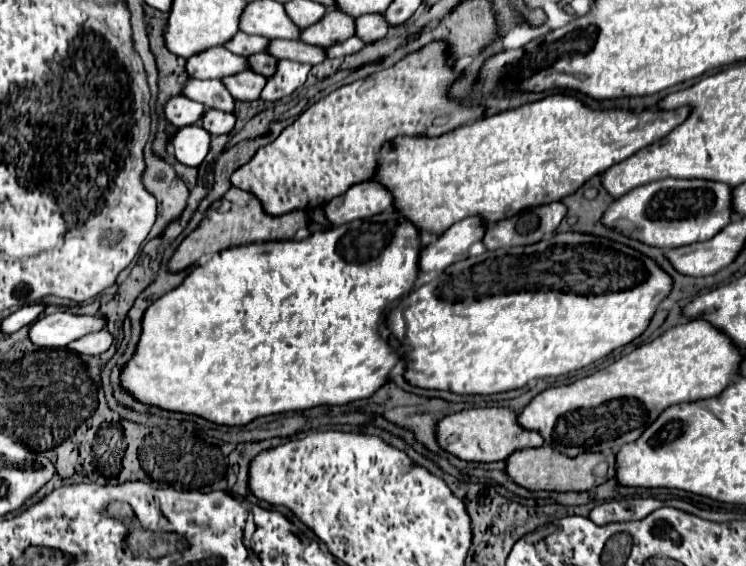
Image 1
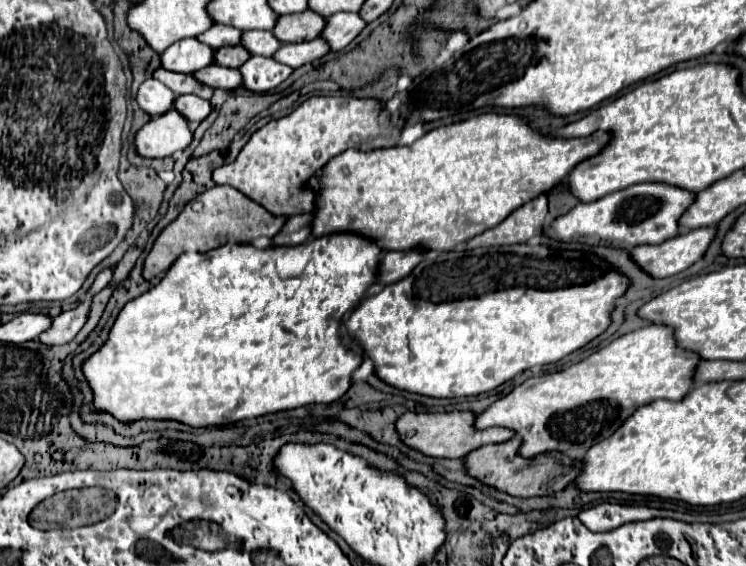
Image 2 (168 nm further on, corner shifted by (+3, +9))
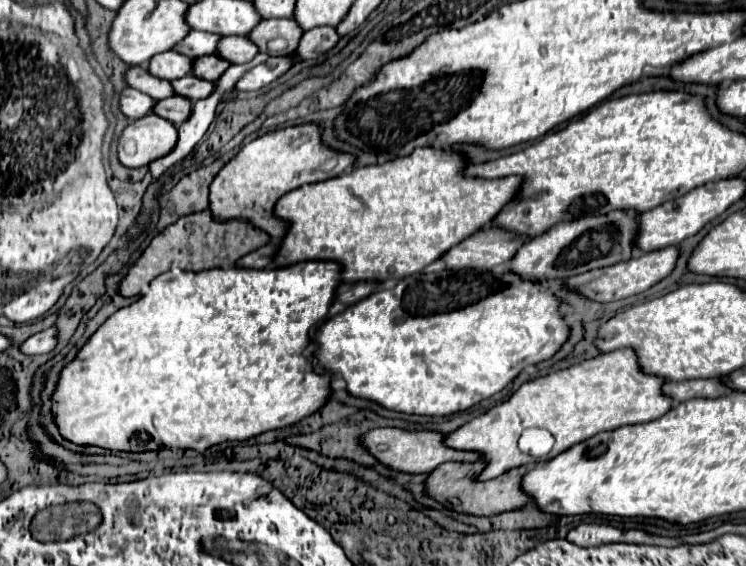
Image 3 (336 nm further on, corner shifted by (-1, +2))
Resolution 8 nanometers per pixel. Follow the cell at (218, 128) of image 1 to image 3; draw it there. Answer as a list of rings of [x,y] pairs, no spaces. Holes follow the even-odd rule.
[[[171,96],[165,100],[159,100],[153,108],[155,114],[159,114],[165,120],[171,120],[175,126],[183,124],[191,116],[191,100],[183,96]]]

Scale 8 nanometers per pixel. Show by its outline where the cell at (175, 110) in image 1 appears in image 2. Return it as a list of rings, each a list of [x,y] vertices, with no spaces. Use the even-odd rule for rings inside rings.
[[[145,79],[137,91],[135,101],[145,113],[155,117],[171,109],[171,103],[175,101],[175,93],[167,91],[167,87],[163,87],[163,83],[159,83],[157,79]]]

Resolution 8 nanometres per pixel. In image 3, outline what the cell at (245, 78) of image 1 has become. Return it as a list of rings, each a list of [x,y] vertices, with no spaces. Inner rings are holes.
[[[193,74],[185,76],[185,78],[179,78],[175,82],[171,82],[175,92],[185,96],[185,98],[191,98],[191,100],[199,100],[199,98],[207,98],[213,88],[215,88],[215,82],[207,82],[207,80],[201,80],[201,78],[195,78]]]

